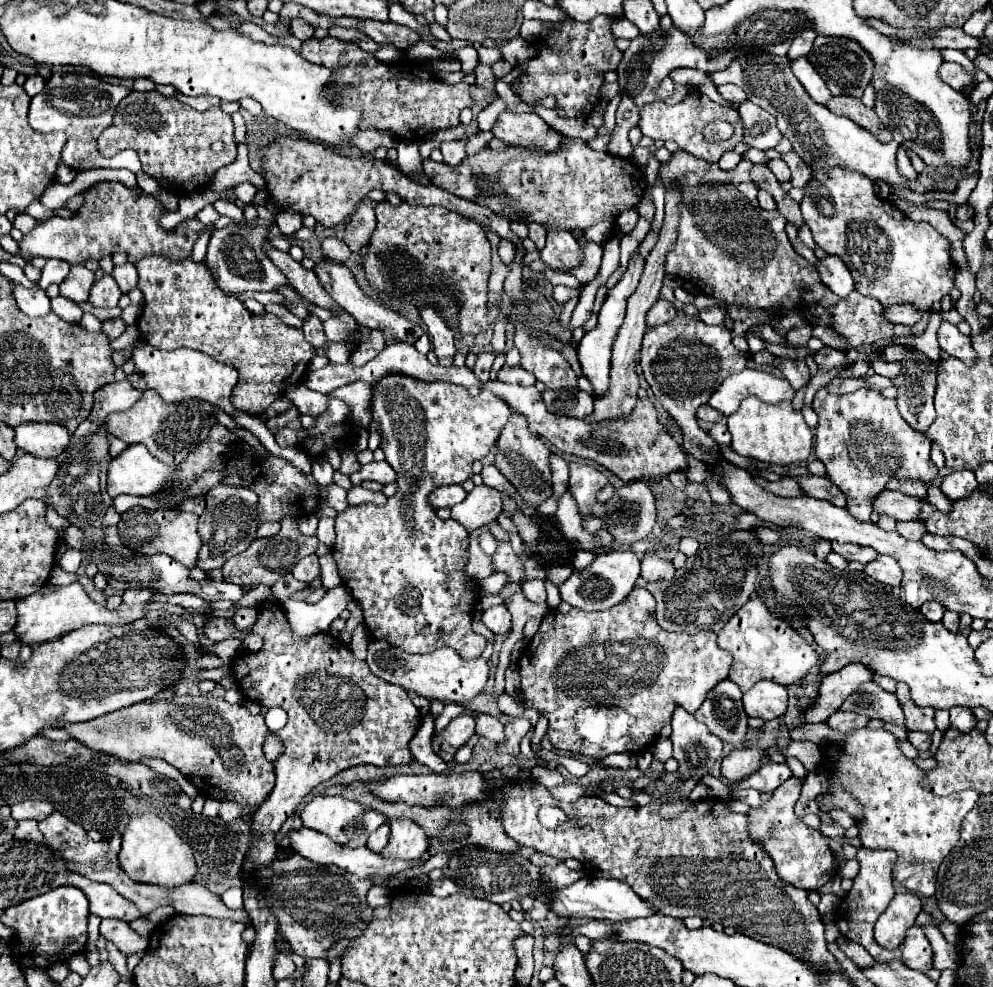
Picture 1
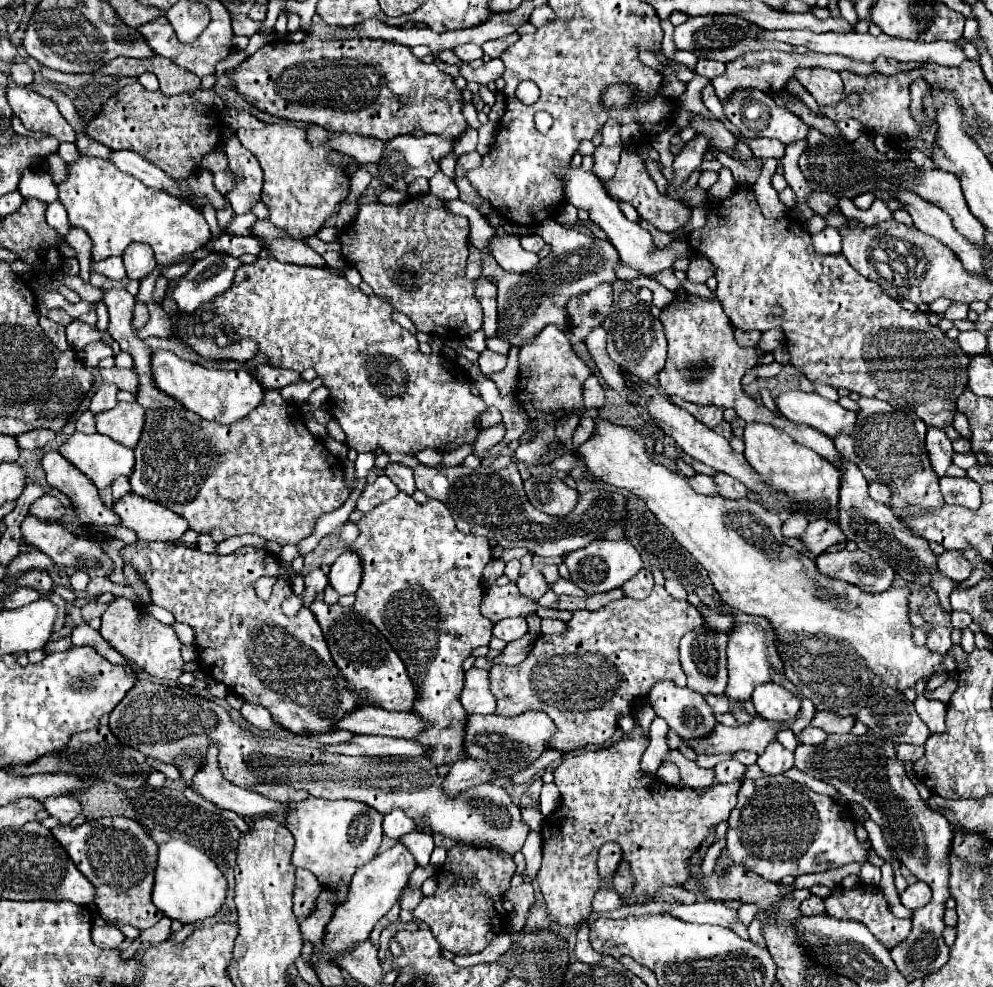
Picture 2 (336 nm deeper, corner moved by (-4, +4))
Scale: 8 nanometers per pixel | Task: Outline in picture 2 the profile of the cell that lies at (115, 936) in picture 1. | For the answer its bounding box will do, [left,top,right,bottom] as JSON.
[91,926,125,948]

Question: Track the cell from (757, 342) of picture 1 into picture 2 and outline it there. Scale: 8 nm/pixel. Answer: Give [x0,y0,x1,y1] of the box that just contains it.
[689,190,969,430]

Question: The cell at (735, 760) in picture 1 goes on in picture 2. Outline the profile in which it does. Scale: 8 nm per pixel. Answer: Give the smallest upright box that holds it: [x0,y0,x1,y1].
[537,724,739,926]

